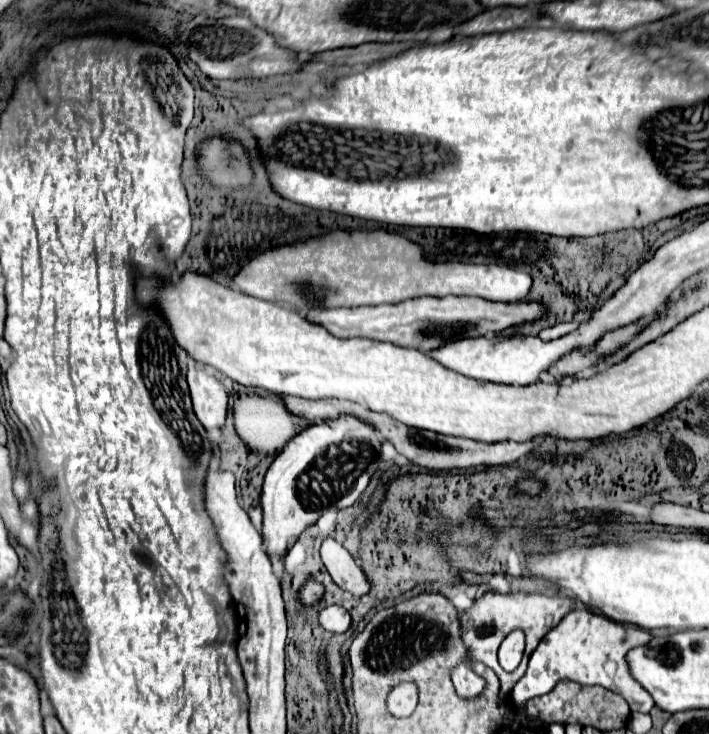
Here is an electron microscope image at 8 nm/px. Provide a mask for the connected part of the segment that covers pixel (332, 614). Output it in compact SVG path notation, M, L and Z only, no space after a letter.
M328 605L318 613L318 623L326 631L344 633L350 627L350 613L340 605Z

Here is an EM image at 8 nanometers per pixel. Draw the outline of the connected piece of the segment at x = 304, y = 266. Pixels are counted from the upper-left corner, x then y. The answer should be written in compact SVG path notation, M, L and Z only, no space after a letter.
M334 231L328 233L326 237L312 239L306 243L296 243L296 245L284 245L278 249L268 249L262 255L254 257L248 265L240 269L240 273L234 277L236 287L252 297L266 299L266 301L286 301L296 307L306 305L308 297L296 293L292 289L292 283L304 281L304 283L314 283L322 285L326 289L326 307L360 307L360 305L382 305L382 303L400 303L404 299L412 297L446 297L446 295L470 295L470 297L482 297L488 301L520 301L528 295L532 279L528 273L504 267L504 265L466 265L466 263L428 263L422 259L422 251L416 243L408 241L402 235L386 233L386 231L356 231L356 233L346 233L346 231Z

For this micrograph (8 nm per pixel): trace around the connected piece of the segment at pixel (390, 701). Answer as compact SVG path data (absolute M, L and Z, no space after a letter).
M402 682L390 693L386 699L386 709L394 717L408 717L418 704L418 689L412 682Z

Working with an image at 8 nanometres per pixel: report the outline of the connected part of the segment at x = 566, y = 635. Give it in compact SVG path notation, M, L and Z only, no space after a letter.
M590 609L570 611L550 633L540 641L538 649L532 653L528 663L528 673L516 683L510 693L515 707L525 708L528 699L548 693L556 687L558 681L574 681L580 685L600 685L624 697L630 705L630 711L650 711L654 707L652 697L630 677L626 667L626 653L650 639L648 631L642 631L636 625L616 623L604 615L598 615Z

